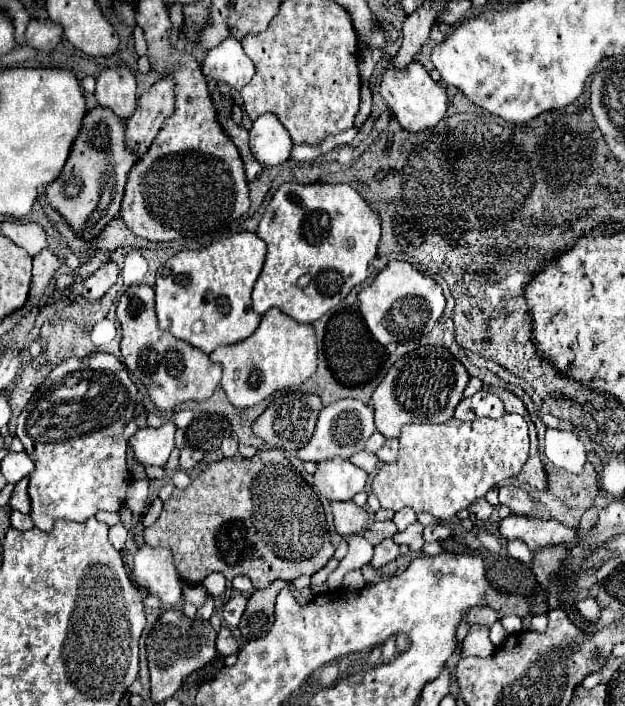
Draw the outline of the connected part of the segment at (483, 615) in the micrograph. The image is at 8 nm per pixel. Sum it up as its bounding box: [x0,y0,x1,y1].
[458,606,498,642]

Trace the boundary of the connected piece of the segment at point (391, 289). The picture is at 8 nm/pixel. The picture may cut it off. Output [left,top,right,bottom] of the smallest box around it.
[358,262,444,346]

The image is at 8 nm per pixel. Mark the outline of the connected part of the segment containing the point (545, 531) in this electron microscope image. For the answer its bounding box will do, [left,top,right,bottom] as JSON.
[500,514,578,552]

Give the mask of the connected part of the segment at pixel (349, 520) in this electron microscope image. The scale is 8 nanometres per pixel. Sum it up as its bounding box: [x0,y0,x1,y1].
[332,502,370,538]

